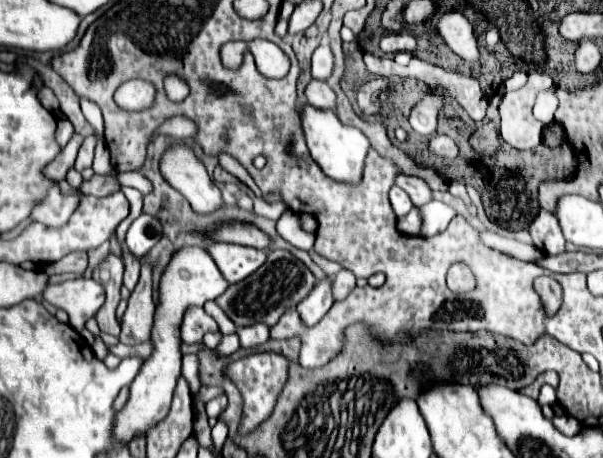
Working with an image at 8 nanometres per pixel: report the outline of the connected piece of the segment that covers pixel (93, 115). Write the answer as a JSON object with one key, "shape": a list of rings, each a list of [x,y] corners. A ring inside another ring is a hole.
{"shape":[[[81,99],[81,109],[83,109],[83,113],[87,113],[87,119],[89,119],[89,123],[93,125],[94,130],[97,131],[99,135],[103,135],[104,120],[100,108],[97,105],[93,105],[91,101],[87,101],[87,99]]]}

